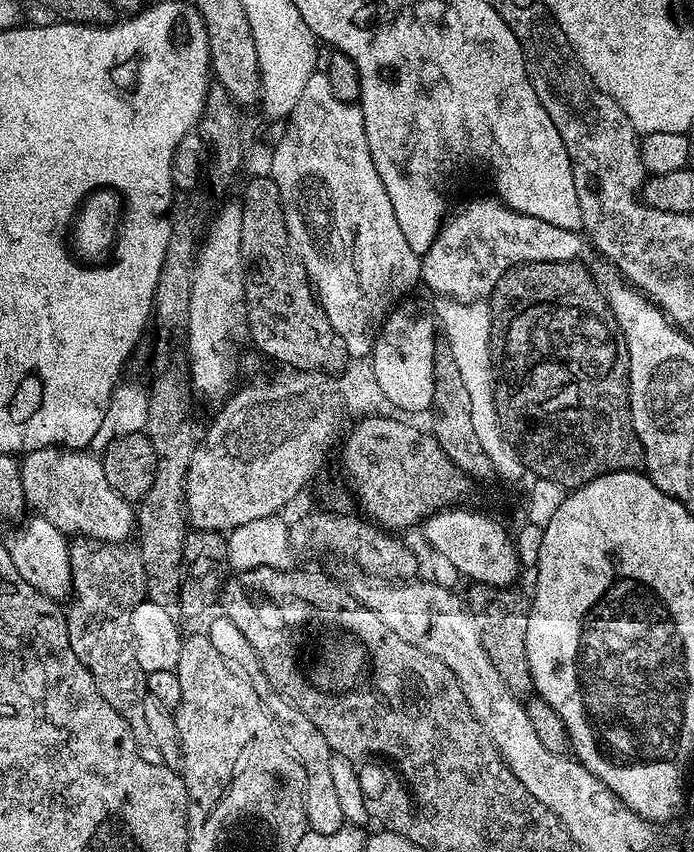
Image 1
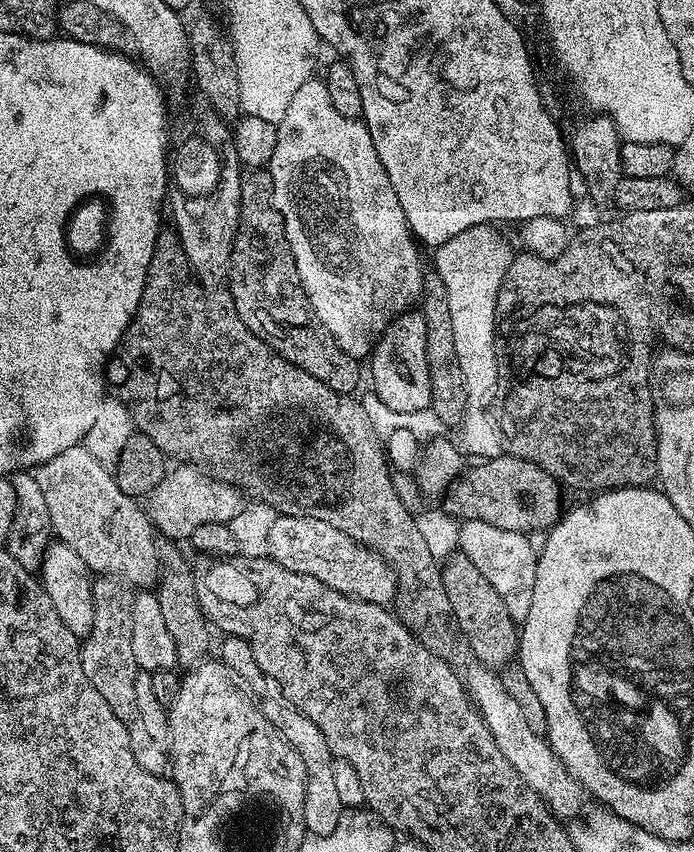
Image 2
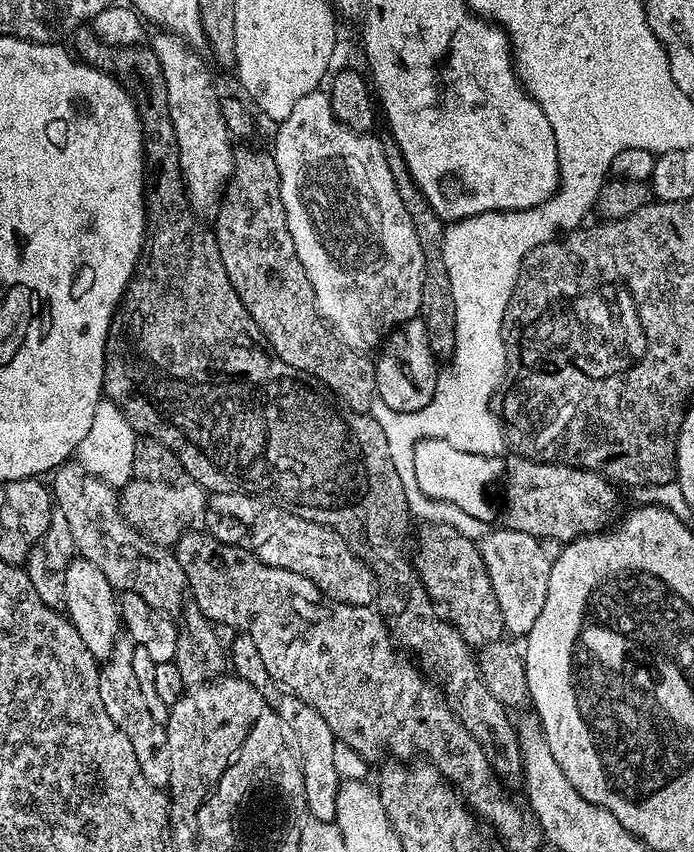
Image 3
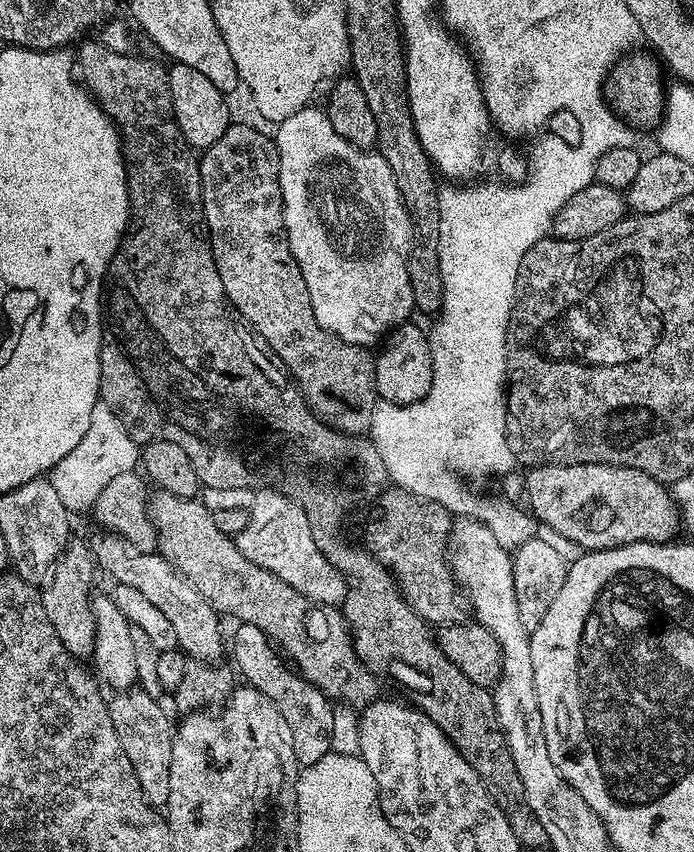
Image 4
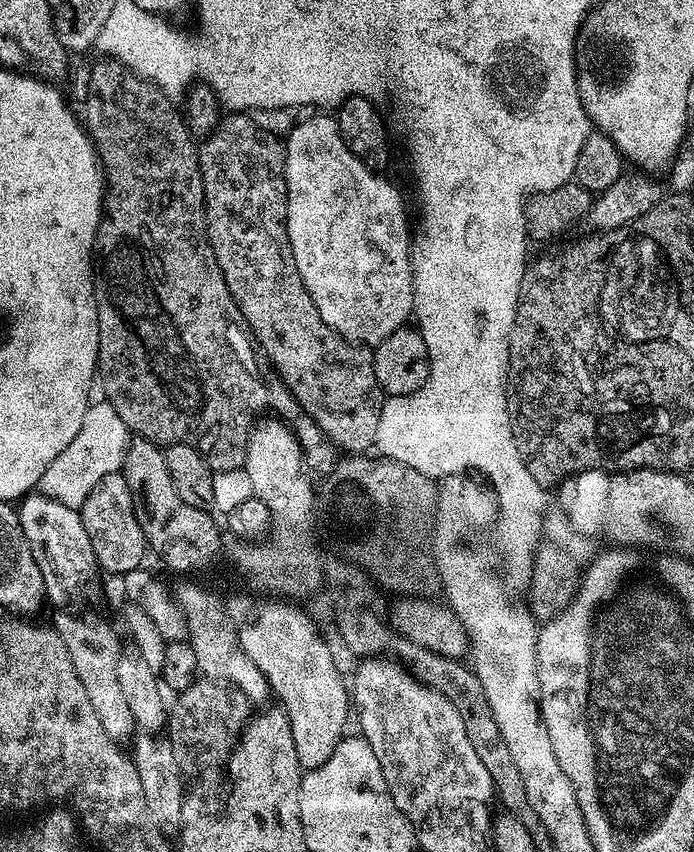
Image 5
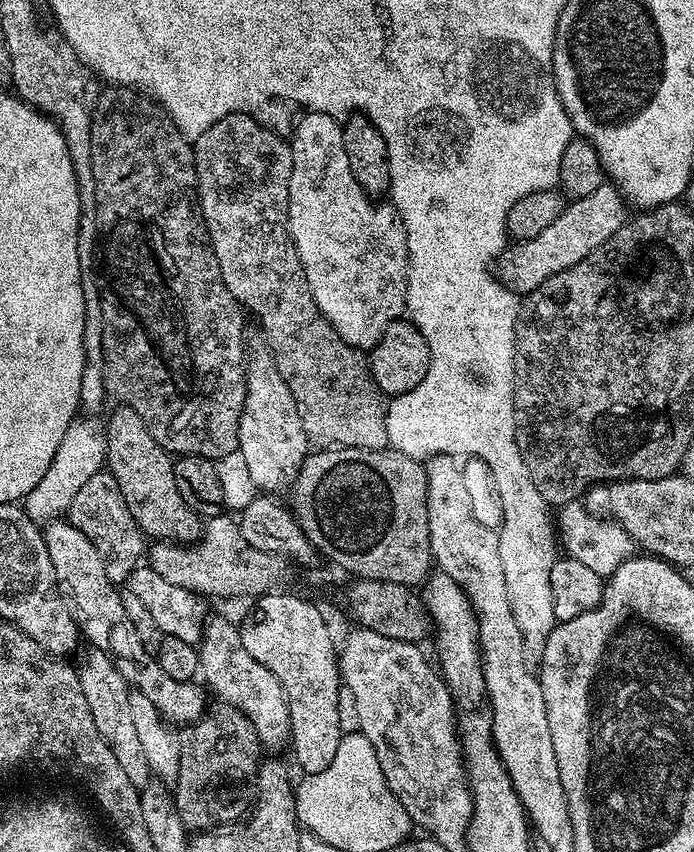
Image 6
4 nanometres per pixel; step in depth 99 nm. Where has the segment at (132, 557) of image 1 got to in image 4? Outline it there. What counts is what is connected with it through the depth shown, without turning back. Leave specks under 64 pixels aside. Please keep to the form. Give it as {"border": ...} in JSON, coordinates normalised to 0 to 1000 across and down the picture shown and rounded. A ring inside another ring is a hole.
{"border":[[[196,805],[189,810],[173,810],[167,818],[156,822],[159,847],[164,847],[164,858],[170,860],[170,871],[199,908],[199,923],[218,944],[241,945],[245,937],[245,885],[251,863],[251,845],[236,837],[236,831],[226,818],[210,815],[206,808]]]}

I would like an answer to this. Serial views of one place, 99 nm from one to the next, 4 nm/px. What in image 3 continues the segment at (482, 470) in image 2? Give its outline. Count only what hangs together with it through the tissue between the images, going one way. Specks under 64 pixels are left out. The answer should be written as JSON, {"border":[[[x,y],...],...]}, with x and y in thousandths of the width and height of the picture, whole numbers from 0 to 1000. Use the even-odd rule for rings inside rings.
{"border":[[[738,533],[731,536],[726,547],[725,568],[725,619],[764,627],[780,636],[817,636],[831,629],[863,626],[889,609],[888,600],[893,596],[893,582],[888,579],[890,573],[883,565],[863,554],[823,549],[820,545],[788,545]]]}

